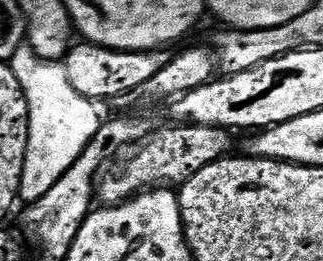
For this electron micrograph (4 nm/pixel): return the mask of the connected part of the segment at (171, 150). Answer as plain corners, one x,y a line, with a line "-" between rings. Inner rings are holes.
174,123
171,125
171,129
158,130
157,128
141,145
133,151
127,152
125,156
115,160
109,166
108,172
96,185
96,197
103,206
119,204
133,197
135,193
141,193
155,187
180,187
188,179
192,179
192,175
196,175
196,171
204,171
204,167
222,160
233,150
230,148
234,145
233,136
235,134
229,128
189,123

